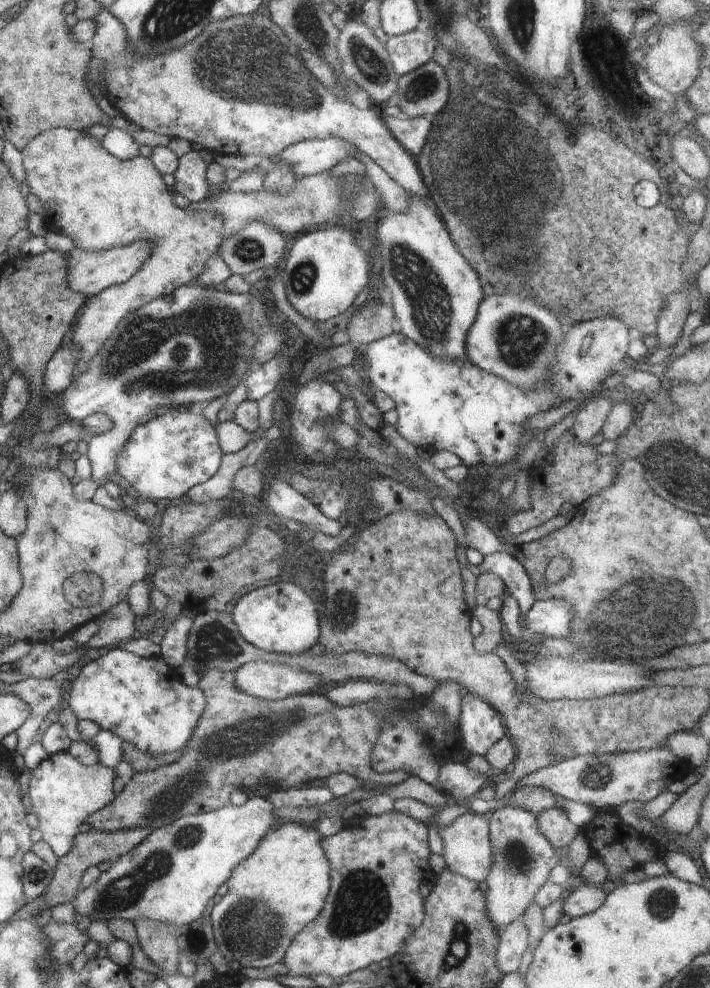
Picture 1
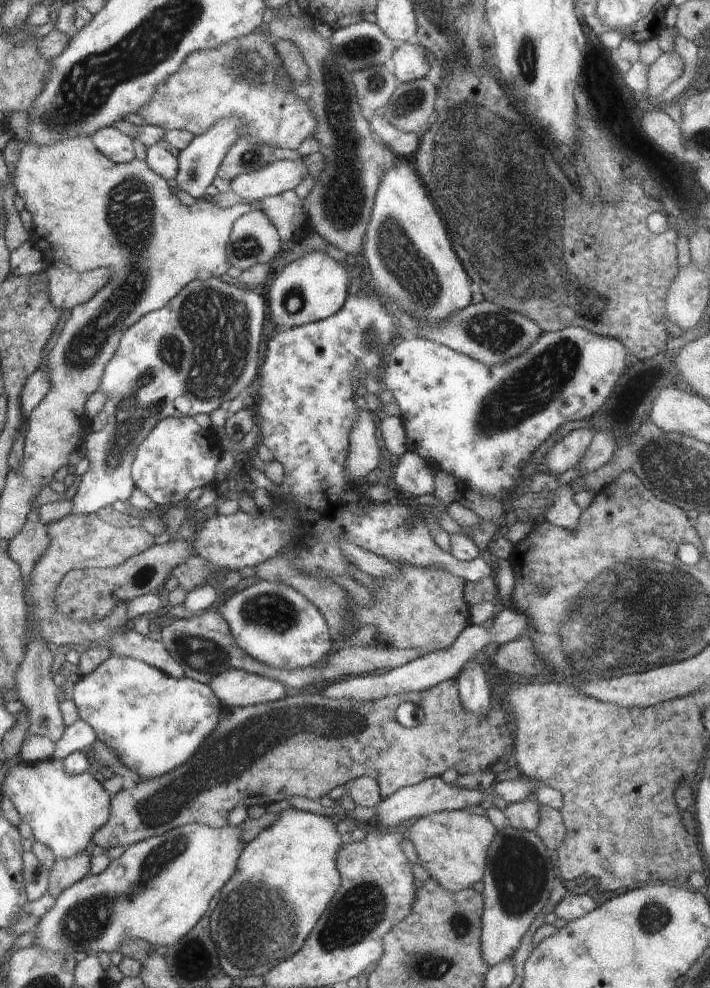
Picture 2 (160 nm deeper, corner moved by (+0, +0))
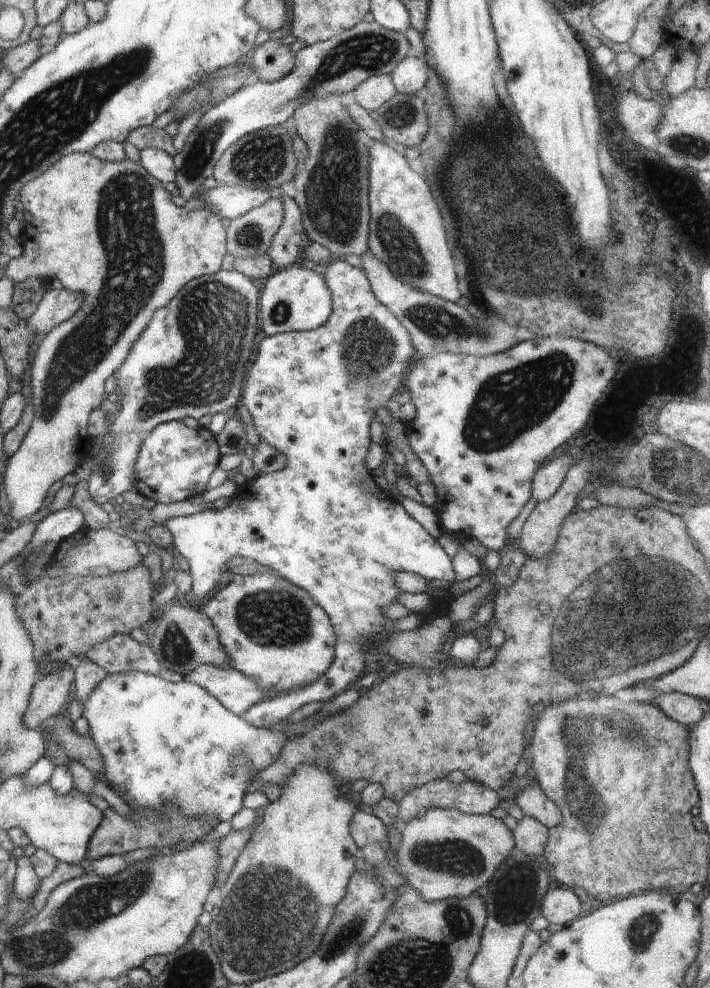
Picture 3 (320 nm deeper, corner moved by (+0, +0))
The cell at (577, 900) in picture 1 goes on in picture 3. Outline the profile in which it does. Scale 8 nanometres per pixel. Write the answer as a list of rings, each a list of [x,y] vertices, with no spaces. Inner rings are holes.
[[[554,884],[542,898],[540,912],[551,924],[566,927],[580,916],[582,901],[572,889]]]

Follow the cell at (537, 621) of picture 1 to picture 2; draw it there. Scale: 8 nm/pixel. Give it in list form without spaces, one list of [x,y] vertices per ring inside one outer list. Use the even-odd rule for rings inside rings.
[[[498,609],[497,613],[491,618],[489,623],[482,625],[468,624],[456,637],[456,640],[445,649],[438,652],[432,651],[428,654],[416,658],[408,664],[364,676],[353,676],[353,678],[340,679],[330,684],[328,688],[324,688],[320,694],[330,698],[331,700],[344,700],[344,698],[352,698],[356,702],[372,702],[372,700],[380,700],[386,694],[402,694],[402,692],[418,693],[429,690],[444,681],[450,679],[456,680],[462,668],[471,661],[474,661],[479,652],[487,644],[504,644],[515,641],[520,636],[527,634],[529,629],[527,617],[517,613],[512,609]]]

